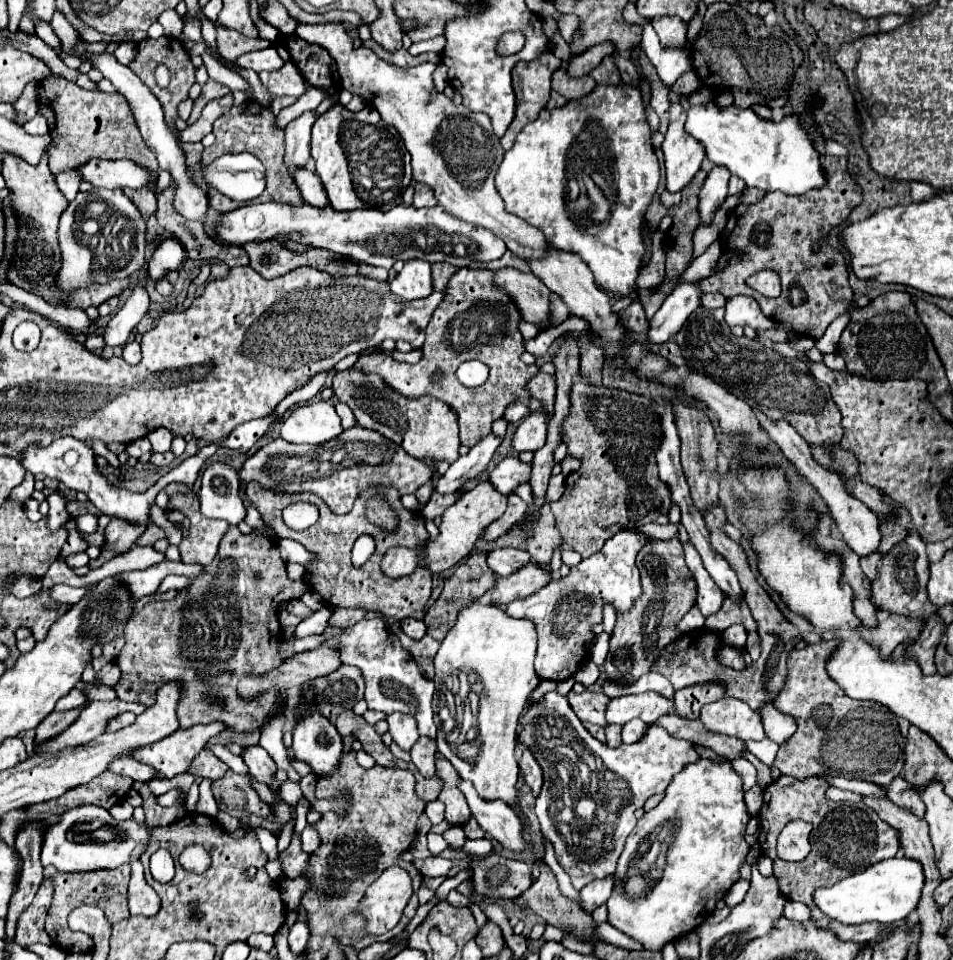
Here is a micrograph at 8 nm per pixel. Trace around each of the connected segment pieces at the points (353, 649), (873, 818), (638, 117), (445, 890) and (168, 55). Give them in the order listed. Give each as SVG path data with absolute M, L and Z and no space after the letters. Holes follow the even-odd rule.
M362 619L360 623L346 627L342 633L332 635L322 645L336 649L342 663L354 665L362 671L366 681L364 701L368 703L368 709L382 711L386 715L396 712L412 715L418 721L418 733L422 737L436 737L436 725L432 719L434 683L422 675L412 655L402 647L400 639L384 625L382 619Z
M780 777L764 789L762 809L758 813L758 821L762 825L758 843L762 853L772 859L774 875L782 889L782 895L792 901L802 901L812 909L812 919L822 919L818 907L814 907L812 891L820 885L834 885L836 881L858 873L876 861L890 859L900 849L898 831L884 823L872 809L856 807L854 803L832 803L824 797L828 783L818 777L806 777L802 781L792 777ZM788 821L808 821L812 823L812 851L800 863L780 861L776 855L776 839Z
M598 85L590 95L568 101L562 109L544 109L536 121L528 123L518 133L514 147L504 153L504 161L496 173L496 189L506 203L506 211L528 221L532 227L538 227L558 249L578 253L594 273L596 283L610 289L616 299L636 291L634 281L642 269L642 219L660 179L660 165L654 155L650 133L650 125L644 117L642 93L636 87ZM592 185L596 185L598 191L604 191L604 205L608 205L610 217L586 217L600 211L600 203L590 197Z
M464 870L458 871L456 875L450 875L450 877L446 877L444 879L444 883L436 889L436 897L438 897L438 901L444 901L446 899L446 895L452 891L452 889L456 889L466 877L469 877L473 874L472 870Z
M174 37L144 39L144 41L138 43L138 47L136 47L136 57L132 59L132 63L130 63L128 67L130 67L130 69L142 79L142 83L148 85L150 91L160 99L170 129L172 129L174 133L178 133L176 127L172 125L172 119L178 115L178 113L176 113L178 103L184 101L184 99L188 99L188 89L194 85L194 67L192 67L192 61L190 61L188 53L184 51L184 45L182 45L178 39L174 39ZM158 65L166 65L168 71L170 71L170 87L166 87L166 89L160 89L158 83L156 83L156 79L154 79L154 69L156 69Z

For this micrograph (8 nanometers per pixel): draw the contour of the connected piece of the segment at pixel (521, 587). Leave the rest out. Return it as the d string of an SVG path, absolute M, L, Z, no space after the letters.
M528 563L508 577L496 577L490 603L508 605L516 599L524 599L536 591L540 591L552 579L550 573L540 569L536 563Z

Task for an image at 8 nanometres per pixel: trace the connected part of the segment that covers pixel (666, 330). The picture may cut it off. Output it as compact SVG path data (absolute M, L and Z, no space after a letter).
M678 283L676 289L666 297L658 313L654 313L654 317L650 319L646 335L648 343L660 345L666 343L674 333L678 333L686 317L700 305L700 295L700 283Z

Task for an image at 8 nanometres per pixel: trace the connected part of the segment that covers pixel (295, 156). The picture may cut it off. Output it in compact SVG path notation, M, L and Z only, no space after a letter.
M308 111L298 119L290 121L284 129L286 143L284 143L284 165L288 171L304 167L310 159L310 129L316 121L316 113Z

